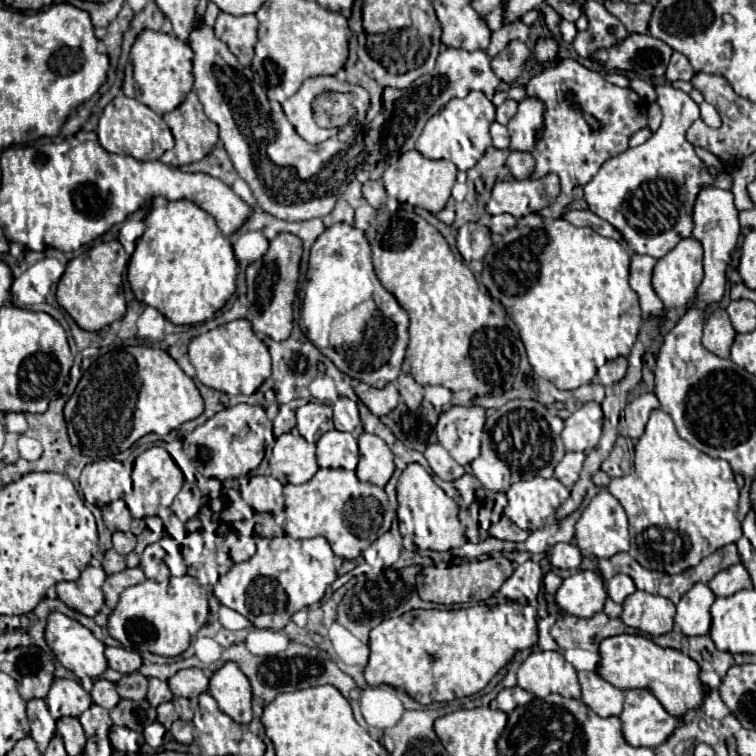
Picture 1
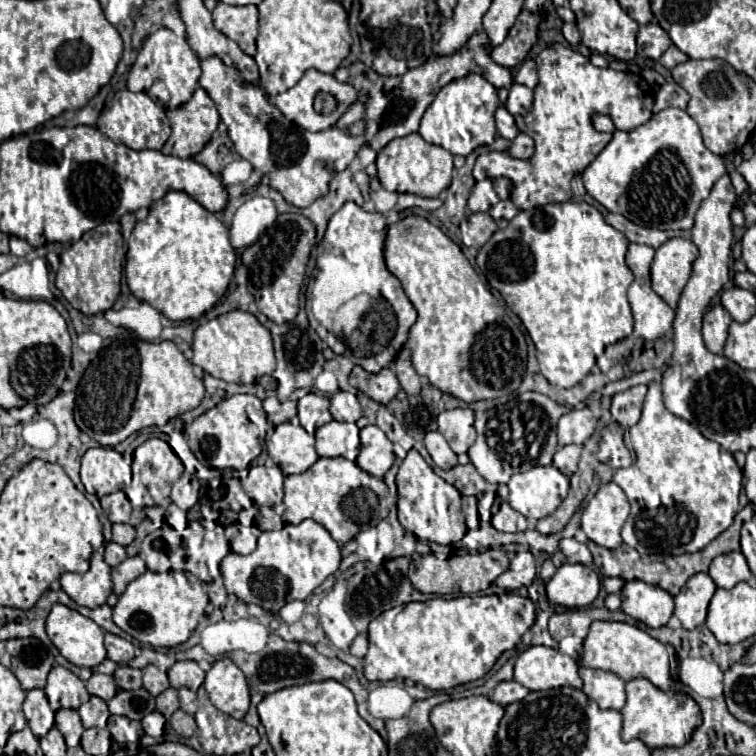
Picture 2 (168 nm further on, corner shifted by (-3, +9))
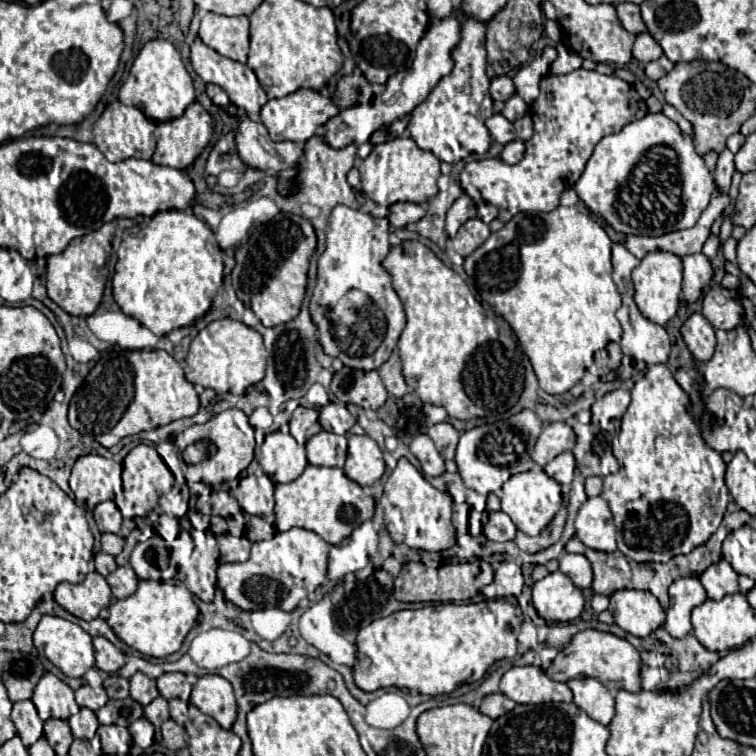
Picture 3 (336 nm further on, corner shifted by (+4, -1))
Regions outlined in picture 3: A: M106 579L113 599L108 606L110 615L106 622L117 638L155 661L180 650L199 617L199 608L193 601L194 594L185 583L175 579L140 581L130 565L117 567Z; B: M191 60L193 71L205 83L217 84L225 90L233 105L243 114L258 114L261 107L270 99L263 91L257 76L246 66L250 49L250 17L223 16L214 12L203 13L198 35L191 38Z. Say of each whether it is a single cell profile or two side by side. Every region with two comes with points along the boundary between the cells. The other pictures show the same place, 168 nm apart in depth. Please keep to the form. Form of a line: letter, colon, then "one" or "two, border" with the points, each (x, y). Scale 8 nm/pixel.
A: two, border (139, 580), (133, 593), (127, 597), (113, 600)
B: two, border (198, 34), (198, 37), (206, 45), (227, 57), (245, 64)

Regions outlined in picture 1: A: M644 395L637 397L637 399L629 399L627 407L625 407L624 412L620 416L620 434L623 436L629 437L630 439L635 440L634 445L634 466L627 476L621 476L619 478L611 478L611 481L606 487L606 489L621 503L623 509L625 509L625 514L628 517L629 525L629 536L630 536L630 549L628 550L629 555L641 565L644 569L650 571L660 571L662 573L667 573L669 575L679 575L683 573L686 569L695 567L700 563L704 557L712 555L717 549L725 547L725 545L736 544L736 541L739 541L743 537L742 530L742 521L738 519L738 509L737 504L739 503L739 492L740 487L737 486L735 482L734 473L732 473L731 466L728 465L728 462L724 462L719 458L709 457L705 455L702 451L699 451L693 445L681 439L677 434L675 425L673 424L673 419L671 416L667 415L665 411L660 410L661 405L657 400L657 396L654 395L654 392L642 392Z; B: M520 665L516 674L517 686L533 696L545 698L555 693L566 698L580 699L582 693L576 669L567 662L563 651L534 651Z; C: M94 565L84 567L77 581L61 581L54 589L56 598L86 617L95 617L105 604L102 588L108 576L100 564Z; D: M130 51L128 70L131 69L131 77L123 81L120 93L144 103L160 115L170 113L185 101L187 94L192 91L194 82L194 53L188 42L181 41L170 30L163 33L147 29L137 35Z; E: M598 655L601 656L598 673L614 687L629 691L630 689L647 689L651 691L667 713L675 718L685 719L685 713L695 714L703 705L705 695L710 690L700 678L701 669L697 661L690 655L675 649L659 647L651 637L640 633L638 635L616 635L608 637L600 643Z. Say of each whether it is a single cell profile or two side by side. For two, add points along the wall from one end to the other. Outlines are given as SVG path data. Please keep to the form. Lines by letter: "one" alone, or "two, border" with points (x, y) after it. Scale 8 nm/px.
A: two, border (659, 409), (656, 408), (649, 415), (644, 430), (635, 441)
B: one
C: one
D: one
E: one

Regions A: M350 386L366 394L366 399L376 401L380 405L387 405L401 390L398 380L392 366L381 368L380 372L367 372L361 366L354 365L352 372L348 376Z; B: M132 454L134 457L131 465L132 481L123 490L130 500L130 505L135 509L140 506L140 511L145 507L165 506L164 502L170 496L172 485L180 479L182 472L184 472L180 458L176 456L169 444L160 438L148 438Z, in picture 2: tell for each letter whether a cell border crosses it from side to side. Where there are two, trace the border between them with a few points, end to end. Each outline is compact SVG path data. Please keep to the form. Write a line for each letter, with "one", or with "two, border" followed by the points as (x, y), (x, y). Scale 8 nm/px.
A: one
B: one

